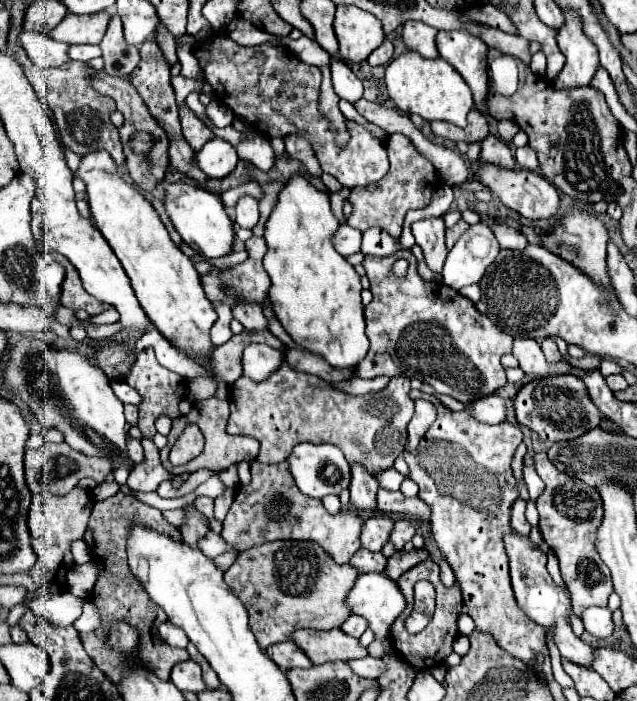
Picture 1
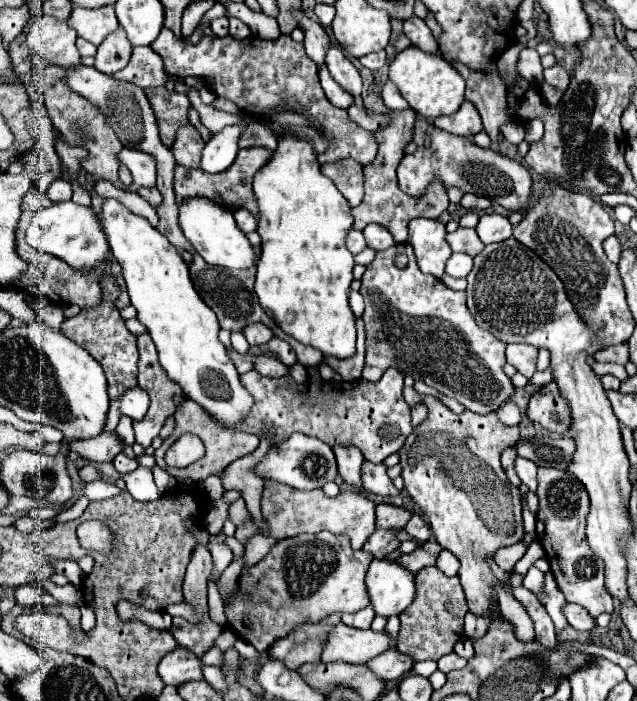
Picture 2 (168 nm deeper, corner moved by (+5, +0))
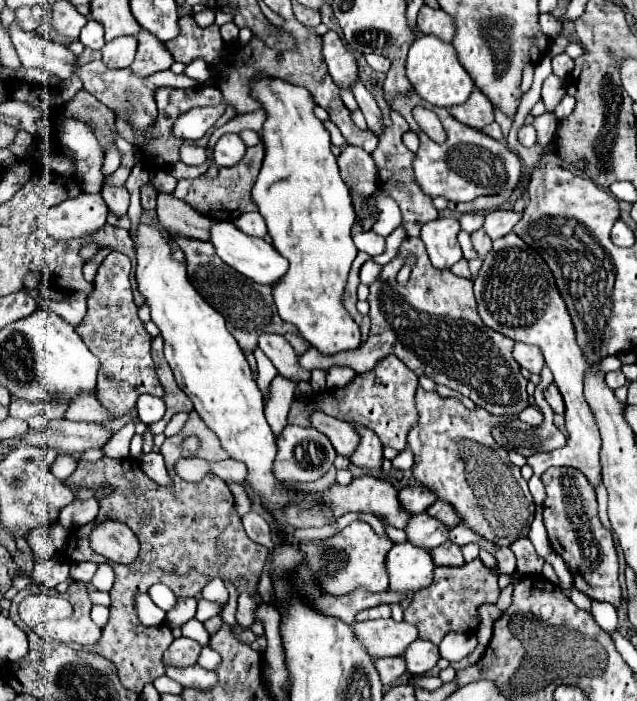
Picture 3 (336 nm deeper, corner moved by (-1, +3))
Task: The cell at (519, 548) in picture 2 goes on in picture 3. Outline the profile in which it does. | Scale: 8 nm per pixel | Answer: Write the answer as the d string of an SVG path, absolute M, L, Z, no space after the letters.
M496 545L496 561L498 561L496 571L484 567L480 559L474 559L472 563L466 563L462 567L436 567L434 581L430 583L430 587L424 587L422 591L414 593L404 613L404 621L414 623L420 631L420 639L428 639L434 645L438 645L448 631L462 631L462 633L476 631L480 623L478 609L486 603L494 603L500 595L496 573L516 569L516 557L508 547Z

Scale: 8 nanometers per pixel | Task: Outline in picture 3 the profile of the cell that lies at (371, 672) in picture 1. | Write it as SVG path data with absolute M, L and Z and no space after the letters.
M418 639L416 643L412 643L406 653L402 655L406 659L406 665L408 665L408 671L412 675L422 675L426 671L430 671L438 659L440 659L440 651L438 647L434 647L434 643L430 641L422 641Z

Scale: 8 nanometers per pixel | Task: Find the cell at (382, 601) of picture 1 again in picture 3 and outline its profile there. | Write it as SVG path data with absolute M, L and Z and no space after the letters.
M408 539L390 549L386 567L392 591L420 591L432 583L434 563L430 551L414 547Z

